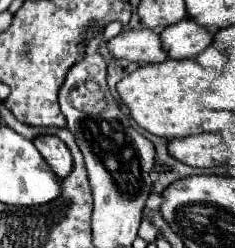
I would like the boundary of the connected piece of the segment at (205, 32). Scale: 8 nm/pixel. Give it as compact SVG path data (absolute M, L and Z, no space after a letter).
M183 19L161 33L163 49L171 59L195 59L201 51L205 51L213 35L209 29L197 25L191 19Z

